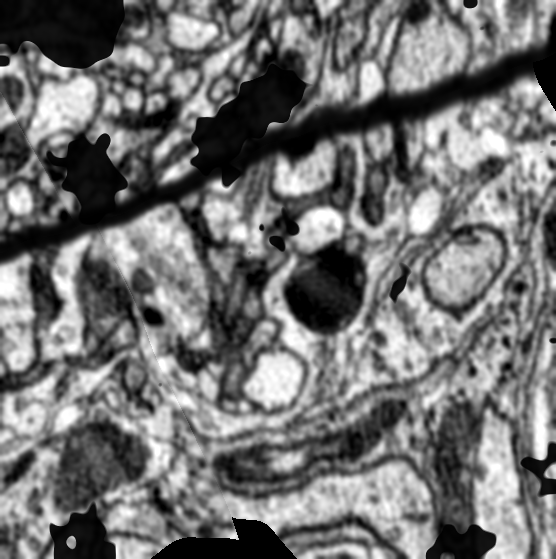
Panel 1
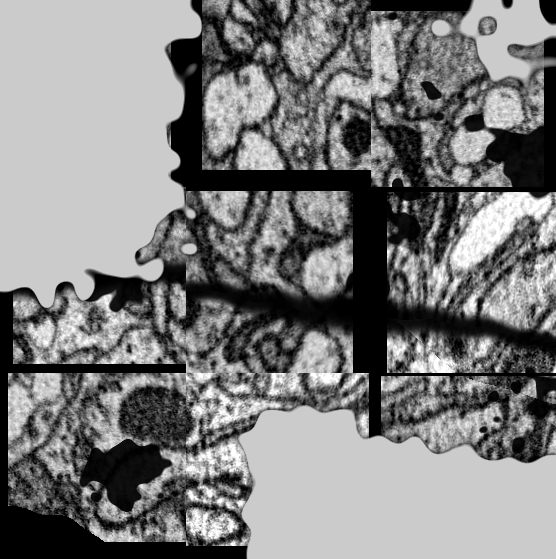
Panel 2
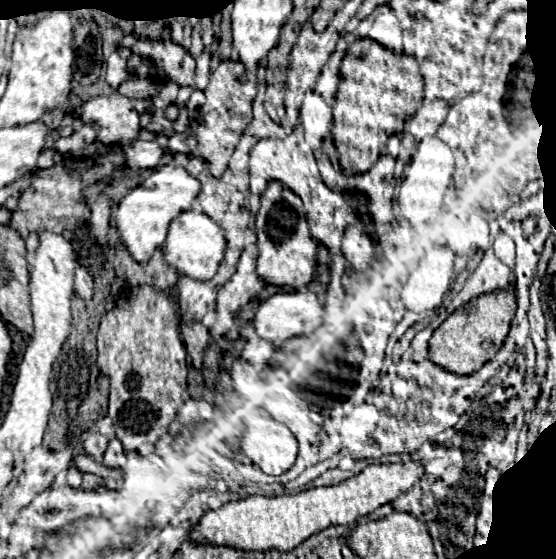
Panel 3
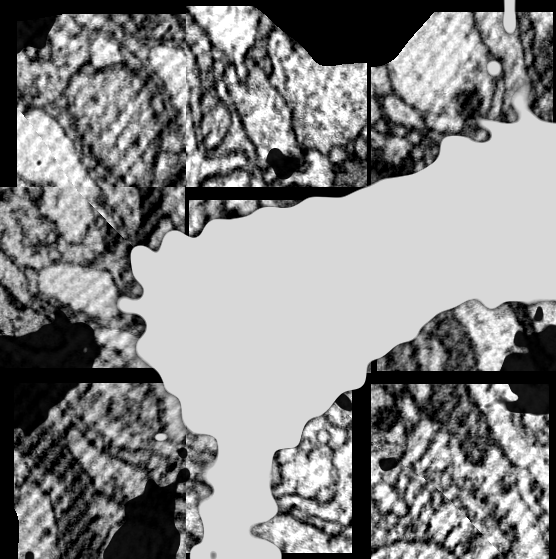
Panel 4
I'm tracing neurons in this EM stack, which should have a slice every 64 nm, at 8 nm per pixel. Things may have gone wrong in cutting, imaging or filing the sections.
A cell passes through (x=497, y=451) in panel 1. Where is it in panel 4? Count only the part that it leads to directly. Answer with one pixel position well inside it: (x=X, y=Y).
(x=32, y=529)

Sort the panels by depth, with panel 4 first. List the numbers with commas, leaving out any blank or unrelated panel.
4, 2, 3, 1

